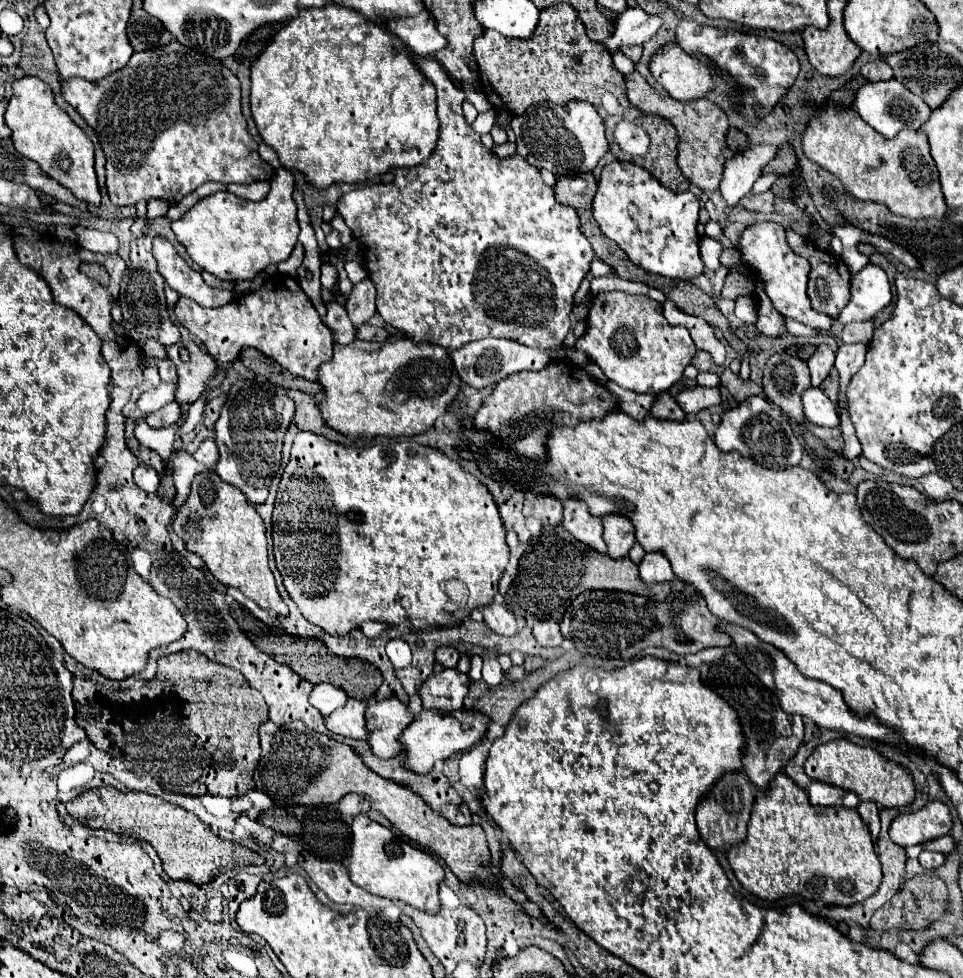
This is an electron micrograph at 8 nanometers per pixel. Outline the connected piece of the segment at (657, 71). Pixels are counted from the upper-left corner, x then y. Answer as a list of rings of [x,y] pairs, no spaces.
[[[679,44],[661,46],[649,62],[655,80],[677,100],[703,98],[711,88],[711,74],[703,60],[687,56]]]

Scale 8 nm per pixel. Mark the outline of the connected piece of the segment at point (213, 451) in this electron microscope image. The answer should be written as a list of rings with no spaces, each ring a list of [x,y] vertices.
[[[207,438],[207,440],[203,440],[203,442],[201,442],[201,446],[197,448],[197,452],[193,454],[193,458],[195,458],[197,462],[205,464],[207,468],[215,466],[215,464],[217,464],[217,458],[219,458],[219,454],[217,454],[217,444],[215,444],[215,440],[213,440],[213,438]]]

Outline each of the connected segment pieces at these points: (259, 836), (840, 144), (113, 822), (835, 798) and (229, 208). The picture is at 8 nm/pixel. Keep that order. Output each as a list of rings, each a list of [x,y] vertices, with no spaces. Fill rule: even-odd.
[[[241,816],[241,818],[237,820],[237,824],[241,824],[243,828],[247,828],[257,842],[261,842],[261,844],[265,844],[265,846],[271,846],[273,836],[275,836],[275,832],[273,832],[271,828],[263,826],[263,824],[259,824],[259,822],[253,822],[253,820],[249,820],[247,816]]]
[[[817,106],[815,114],[811,116],[811,122],[807,126],[807,132],[803,136],[803,150],[807,158],[835,174],[843,186],[849,190],[849,194],[863,202],[879,202],[887,204],[895,214],[905,218],[935,218],[945,220],[947,216],[947,204],[939,186],[939,172],[935,168],[935,162],[929,154],[927,138],[921,132],[915,130],[901,130],[895,138],[883,138],[877,130],[873,130],[869,124],[865,124],[851,108],[835,110],[831,106]]]
[[[99,786],[71,800],[67,804],[67,812],[87,828],[103,828],[115,834],[121,834],[123,830],[127,836],[149,842],[157,850],[163,862],[163,870],[173,880],[207,884],[215,880],[221,872],[235,866],[265,862],[263,856],[249,850],[247,846],[221,840],[193,812],[187,812],[185,808],[169,804],[163,798],[147,792],[121,792],[113,786]]]
[[[819,780],[811,782],[807,788],[809,802],[813,806],[847,806],[857,808],[859,800],[853,792],[841,792],[841,788],[833,788],[831,784],[821,784]]]
[[[279,168],[271,180],[269,196],[261,202],[249,202],[231,192],[205,196],[171,228],[189,256],[209,274],[227,282],[251,280],[269,264],[287,260],[297,244],[299,222],[293,202],[293,174]]]

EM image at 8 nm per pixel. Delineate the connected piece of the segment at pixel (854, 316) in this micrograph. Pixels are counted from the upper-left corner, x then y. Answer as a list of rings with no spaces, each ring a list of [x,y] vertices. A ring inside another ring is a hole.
[[[867,264],[861,272],[851,276],[851,302],[837,318],[833,318],[833,324],[845,326],[849,322],[873,320],[877,312],[891,304],[891,300],[891,284],[885,270],[881,266]]]

